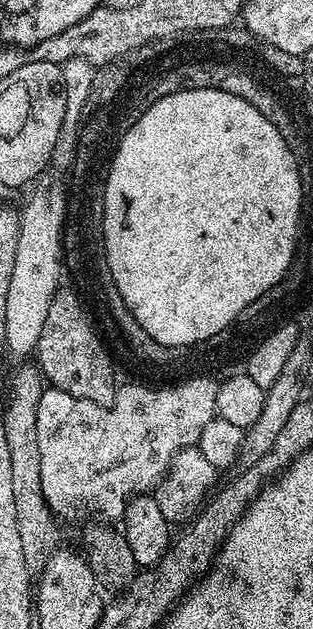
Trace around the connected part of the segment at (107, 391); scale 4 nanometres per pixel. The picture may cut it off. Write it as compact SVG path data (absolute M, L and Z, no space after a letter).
M59 291L54 294L47 325L41 327L37 364L50 388L65 391L77 399L89 399L89 403L111 405L115 402L117 392L115 365L107 354L109 349L104 338L99 333L100 338L95 334L87 313L88 306L79 293Z

